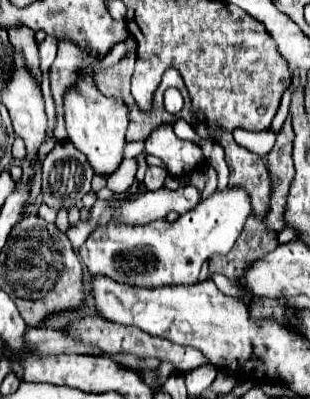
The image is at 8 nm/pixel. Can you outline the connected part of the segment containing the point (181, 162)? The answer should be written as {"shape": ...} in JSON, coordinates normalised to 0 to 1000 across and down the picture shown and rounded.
{"shape":[[[523,311],[516,321],[503,321],[484,346],[471,351],[471,386],[490,386],[490,391],[510,391],[529,411],[535,411],[535,426],[568,441],[568,446],[600,446],[619,426],[632,426],[639,416],[658,416],[658,391],[652,391],[652,376],[645,366],[632,366],[626,356],[613,351],[581,351],[568,346],[568,336],[555,331],[555,316],[548,311]]]}

